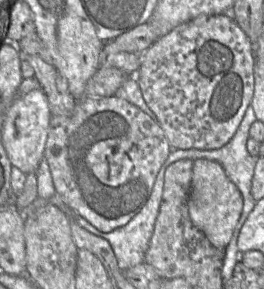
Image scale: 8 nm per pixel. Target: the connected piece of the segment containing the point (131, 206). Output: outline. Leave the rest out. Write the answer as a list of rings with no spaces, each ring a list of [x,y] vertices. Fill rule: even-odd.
[[[84,96],[76,101],[70,116],[51,116],[44,158],[48,162],[56,194],[101,232],[126,225],[146,204],[156,177],[171,146],[157,120],[130,102],[116,97]]]

